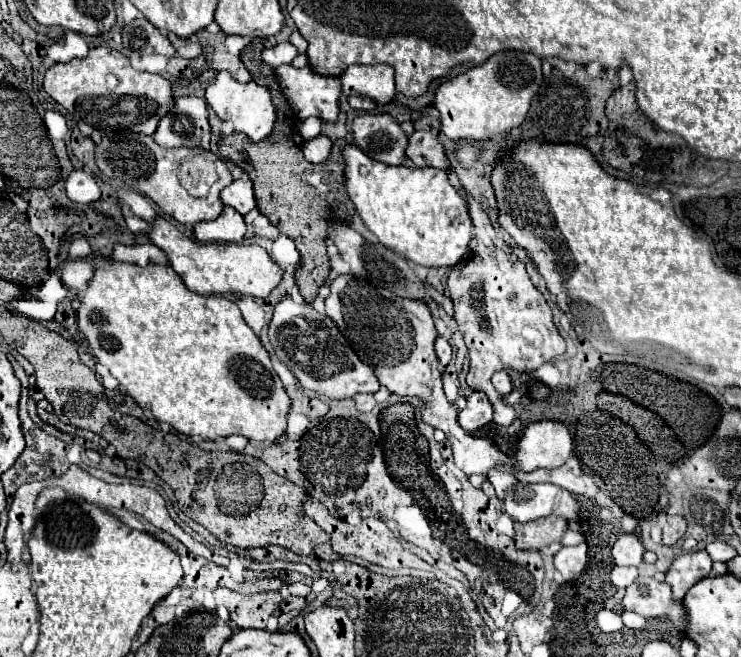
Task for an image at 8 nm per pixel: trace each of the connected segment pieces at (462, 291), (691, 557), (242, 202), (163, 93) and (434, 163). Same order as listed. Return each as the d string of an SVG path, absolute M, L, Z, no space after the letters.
M466 199L472 217L472 239L469 251L460 261L460 269L452 267L448 277L450 299L454 303L454 319L470 351L470 371L466 383L474 391L482 391L494 405L494 423L510 425L514 409L504 403L501 396L494 396L490 377L496 371L534 371L542 363L560 357L566 349L562 335L552 321L552 309L544 295L534 287L524 263L512 253L498 233L494 231L488 215L474 199Z
M706 551L678 555L666 571L666 583L672 587L674 601L680 601L686 591L712 571L712 559Z
M240 177L236 181L232 181L222 193L220 199L224 205L234 207L240 215L246 215L248 211L252 211L256 207L256 199L254 199L254 191L252 191L252 181L248 177Z
M96 47L84 59L52 65L44 75L44 91L76 119L80 133L86 137L94 133L112 137L120 131L154 135L158 121L174 107L170 79L134 69L128 57L110 47Z
M414 131L410 135L404 165L408 165L408 167L436 167L436 169L444 169L446 173L452 173L450 161L446 159L442 145L438 143L436 135L428 133L428 131Z

